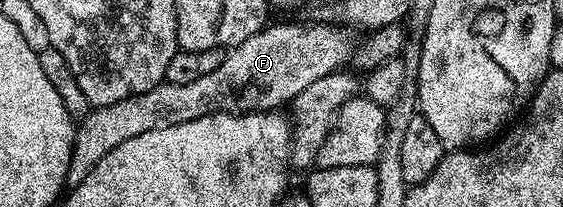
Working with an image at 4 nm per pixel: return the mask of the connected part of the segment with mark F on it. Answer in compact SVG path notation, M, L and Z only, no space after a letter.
M267 24L266 28L261 29L256 35L252 35L252 39L244 39L244 43L240 43L236 48L229 50L223 56L220 67L216 67L216 71L212 71L212 75L204 75L200 79L196 79L193 83L182 83L180 85L167 85L165 83L152 87L152 91L144 91L140 95L132 95L128 99L120 99L120 103L112 103L111 105L99 105L91 108L87 117L81 118L77 122L74 130L74 146L72 147L72 159L68 167L68 175L66 176L67 186L73 187L81 183L87 175L96 167L96 163L100 163L100 159L104 159L104 155L108 155L108 151L113 151L115 147L120 147L120 143L125 143L128 139L136 139L136 135L144 135L148 131L156 131L164 127L176 127L176 123L192 123L192 119L200 119L207 117L213 113L248 113L251 111L278 111L283 107L289 106L296 95L300 95L300 91L304 91L304 87L308 87L308 83L316 83L316 79L324 79L324 75L339 72L343 68L342 65L351 60L354 56L356 48L356 37L350 34L351 30L345 24L340 25L274 25Z

